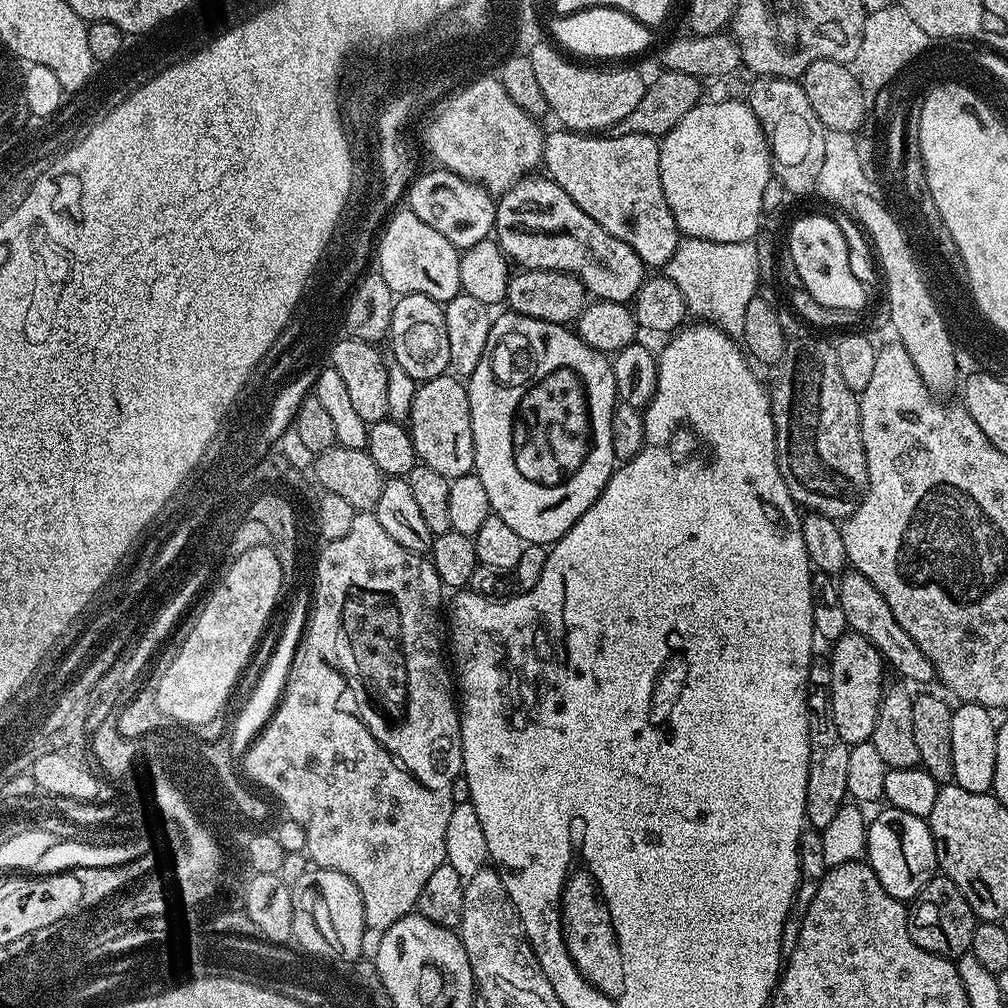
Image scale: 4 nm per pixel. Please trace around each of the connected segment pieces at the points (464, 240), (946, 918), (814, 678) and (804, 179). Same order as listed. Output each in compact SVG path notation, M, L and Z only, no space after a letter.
M437 167L435 171L418 177L413 184L411 181L406 192L407 211L418 214L426 226L434 226L434 230L438 230L438 234L457 250L465 250L489 239L496 226L497 201L493 193L488 192L483 184L476 184L444 168Z
M937 874L932 877L932 881L910 902L908 908L908 933L910 938L922 950L930 954L955 958L964 955L972 947L974 930L978 923L978 918L972 912L970 902L950 882L948 877Z
M813 659L808 679L808 725L810 726L810 770L806 778L805 821L813 829L822 830L838 815L838 810L849 799L846 770L850 767L849 745L838 734L832 717L832 666L827 659Z
M777 76L753 81L746 103L757 116L757 122L768 139L772 176L782 182L785 193L804 196L811 188L817 187L823 158L830 152L824 124L814 114L814 106L810 106L810 98L806 98L803 83Z

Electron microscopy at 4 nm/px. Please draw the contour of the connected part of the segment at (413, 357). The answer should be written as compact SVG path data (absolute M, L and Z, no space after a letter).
M426 294L396 296L392 325L388 331L392 348L396 351L395 363L417 382L433 380L445 375L450 368L450 338L446 338L444 305Z

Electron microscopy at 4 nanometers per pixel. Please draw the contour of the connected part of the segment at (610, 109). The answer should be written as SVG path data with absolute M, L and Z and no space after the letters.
M546 42L531 45L526 55L545 96L547 111L553 112L565 129L581 134L603 133L630 114L644 96L646 80L632 68L612 68L609 72L583 68L583 63L573 62L559 47L551 48Z

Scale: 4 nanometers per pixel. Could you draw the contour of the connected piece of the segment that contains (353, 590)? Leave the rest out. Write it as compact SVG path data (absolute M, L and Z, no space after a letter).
M357 511L354 523L350 526L350 534L342 534L342 538L329 540L323 546L325 548L320 548L318 552L320 557L316 556L314 560L316 586L304 636L298 642L288 681L276 711L243 755L242 768L252 776L264 776L265 786L280 799L281 806L288 811L285 813L298 821L302 830L306 830L306 855L309 861L315 867L338 870L349 876L364 899L364 917L368 928L383 930L394 926L398 918L409 915L415 909L418 894L422 894L422 886L426 886L430 874L434 874L434 870L446 862L446 826L450 823L454 807L450 786L454 786L454 778L462 774L464 766L458 692L446 659L446 648L445 645L443 648L440 638L440 599L446 595L446 589L431 559L394 542L394 538L386 534L382 522L378 522L375 511Z

